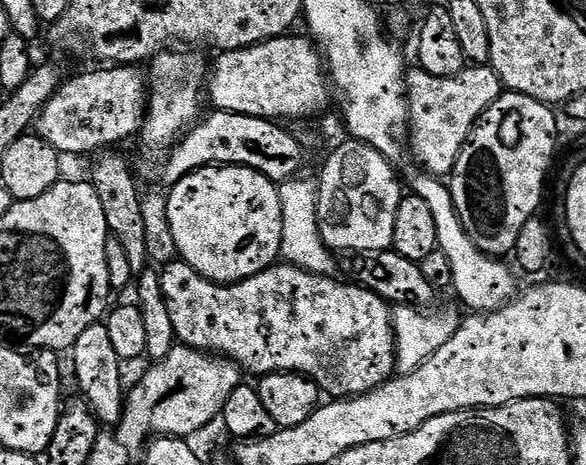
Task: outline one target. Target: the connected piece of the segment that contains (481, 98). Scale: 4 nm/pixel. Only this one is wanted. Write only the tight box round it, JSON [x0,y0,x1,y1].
[408,65,504,177]

